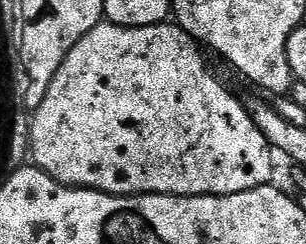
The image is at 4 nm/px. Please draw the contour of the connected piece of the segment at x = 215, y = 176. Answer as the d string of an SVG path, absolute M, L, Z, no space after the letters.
M105 20L101 25L91 28L71 48L71 52L63 60L59 72L55 72L55 80L51 80L51 88L47 88L47 96L43 96L43 104L32 111L29 127L29 149L32 161L43 172L47 172L54 180L64 186L76 186L82 190L98 190L104 194L178 194L180 198L194 198L200 194L234 194L247 192L256 186L270 185L273 170L269 165L275 159L269 142L259 132L248 109L209 71L205 63L202 47L197 39L168 21L154 26L116 26Z

